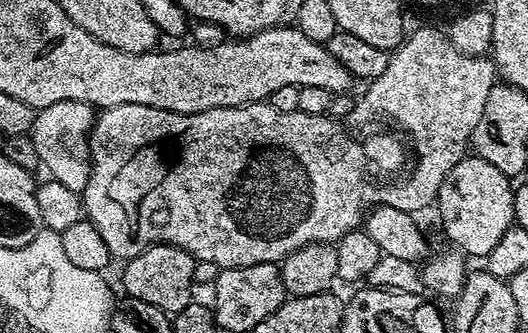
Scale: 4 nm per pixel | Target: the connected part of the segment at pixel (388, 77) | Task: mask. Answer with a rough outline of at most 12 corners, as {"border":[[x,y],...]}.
{"border":[[420,28],[350,113],[271,102],[91,129],[127,262],[275,264],[420,214],[497,83]]}

